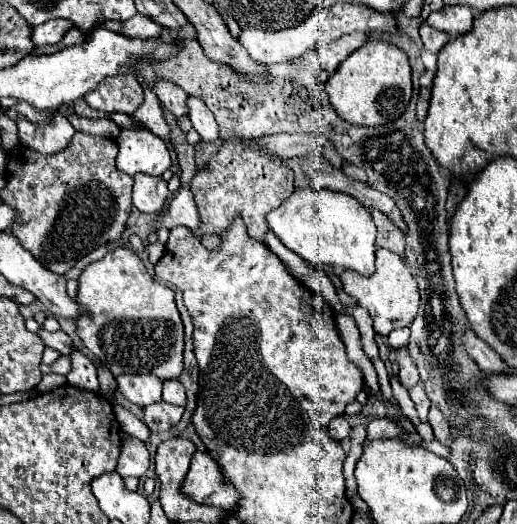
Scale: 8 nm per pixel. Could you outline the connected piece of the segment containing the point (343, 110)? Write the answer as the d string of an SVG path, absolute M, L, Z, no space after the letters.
M367 40L335 70L327 82L333 108L341 118L359 126L377 126L399 118L411 100L411 66L407 54L395 44Z

